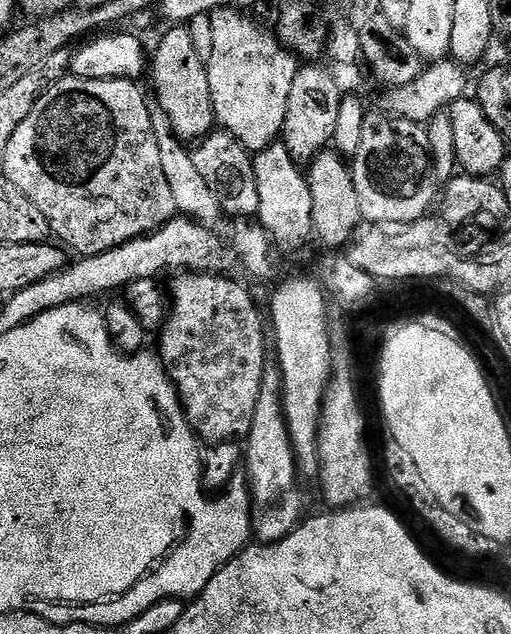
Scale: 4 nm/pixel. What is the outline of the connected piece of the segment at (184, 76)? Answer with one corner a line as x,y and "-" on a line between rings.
174,25
170,32
152,51
152,71
154,67
154,89
158,93
156,102
168,113
172,129
183,141
201,141
215,130
214,110
212,109
212,89
208,89
206,60
196,53
189,26

